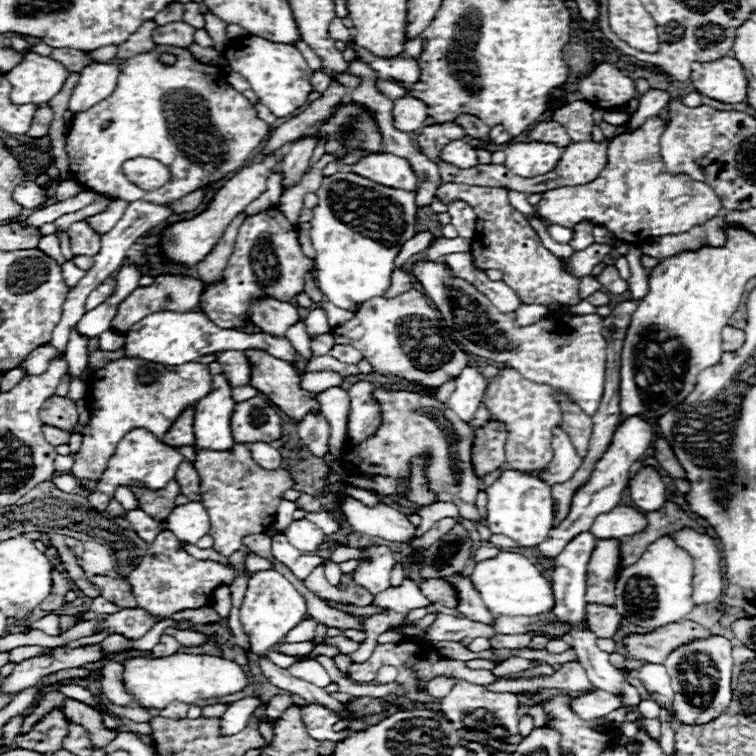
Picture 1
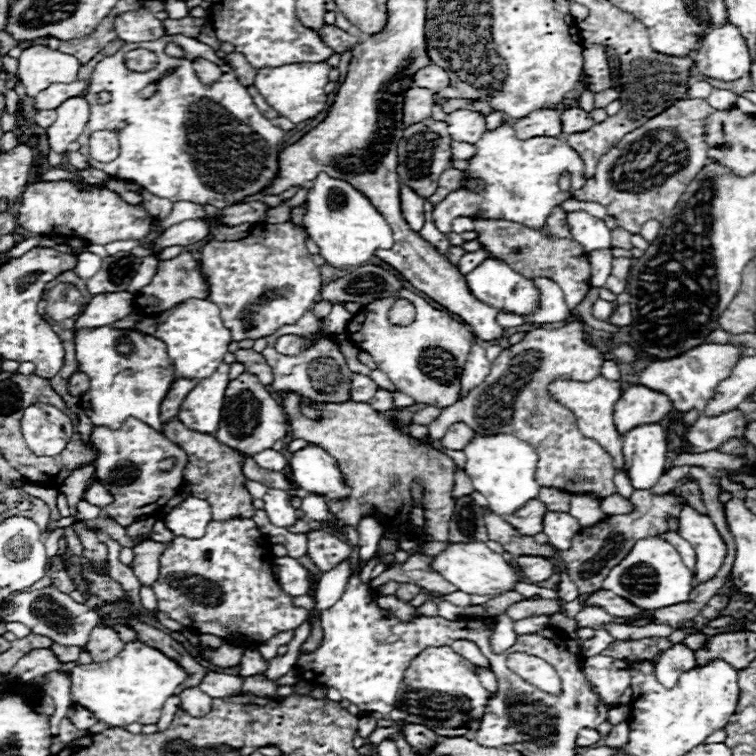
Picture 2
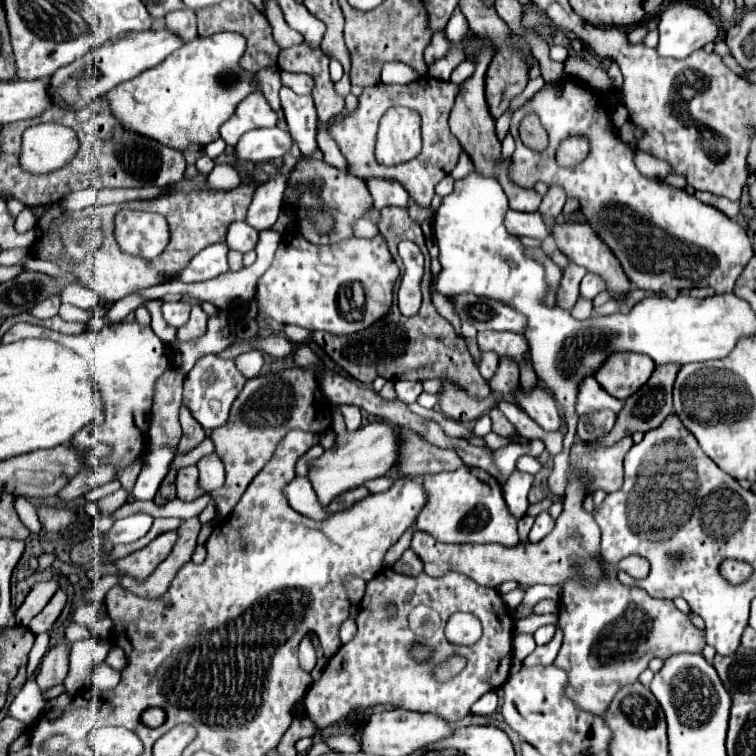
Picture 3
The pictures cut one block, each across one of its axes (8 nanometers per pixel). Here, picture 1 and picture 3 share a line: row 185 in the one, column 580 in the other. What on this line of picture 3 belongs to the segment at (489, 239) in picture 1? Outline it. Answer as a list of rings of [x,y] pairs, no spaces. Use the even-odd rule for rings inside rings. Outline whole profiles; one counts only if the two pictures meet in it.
[[[622,438],[616,446],[600,448],[596,452],[588,452],[584,442],[572,446],[570,460],[578,464],[582,470],[588,470],[594,476],[594,484],[590,492],[596,488],[604,488],[606,492],[616,492],[622,486],[622,460],[626,452],[632,448],[632,438]]]

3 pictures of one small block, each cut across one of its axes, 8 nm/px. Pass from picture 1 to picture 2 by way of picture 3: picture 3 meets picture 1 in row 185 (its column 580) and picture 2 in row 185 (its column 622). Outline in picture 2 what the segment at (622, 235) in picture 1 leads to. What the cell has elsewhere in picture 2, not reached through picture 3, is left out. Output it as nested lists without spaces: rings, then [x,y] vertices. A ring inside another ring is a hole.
[[[680,100],[660,116],[628,132],[628,136],[600,158],[596,174],[574,194],[574,198],[602,204],[608,214],[616,218],[618,226],[630,234],[640,234],[644,222],[652,218],[662,222],[676,206],[686,184],[704,168],[704,164],[708,164],[704,120],[714,110],[716,108],[712,108],[706,100]]]

